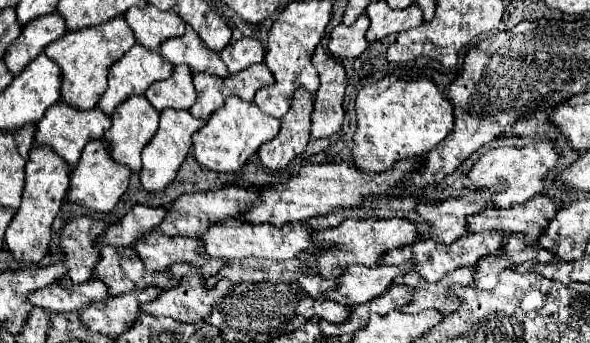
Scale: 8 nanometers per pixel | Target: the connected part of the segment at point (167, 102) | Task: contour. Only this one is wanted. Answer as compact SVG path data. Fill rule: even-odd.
M186 64L176 66L174 74L166 80L154 82L146 90L146 96L158 112L164 108L188 110L196 102L196 90L192 84L192 70Z

